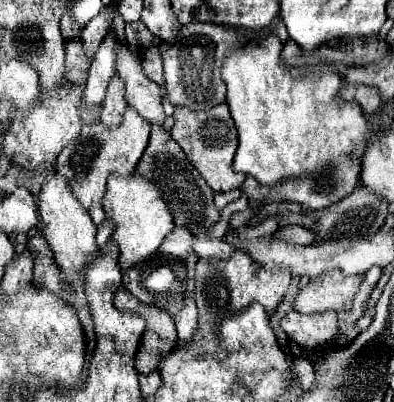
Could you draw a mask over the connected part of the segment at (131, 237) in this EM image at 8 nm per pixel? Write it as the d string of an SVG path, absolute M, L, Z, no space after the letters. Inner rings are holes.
M112 174L108 178L106 194L102 198L102 208L106 218L114 224L112 240L120 248L120 268L128 270L134 264L142 262L150 254L158 250L162 240L174 230L174 220L172 214L162 200L162 194L158 186L146 178L140 178L138 174L130 176L116 176Z

